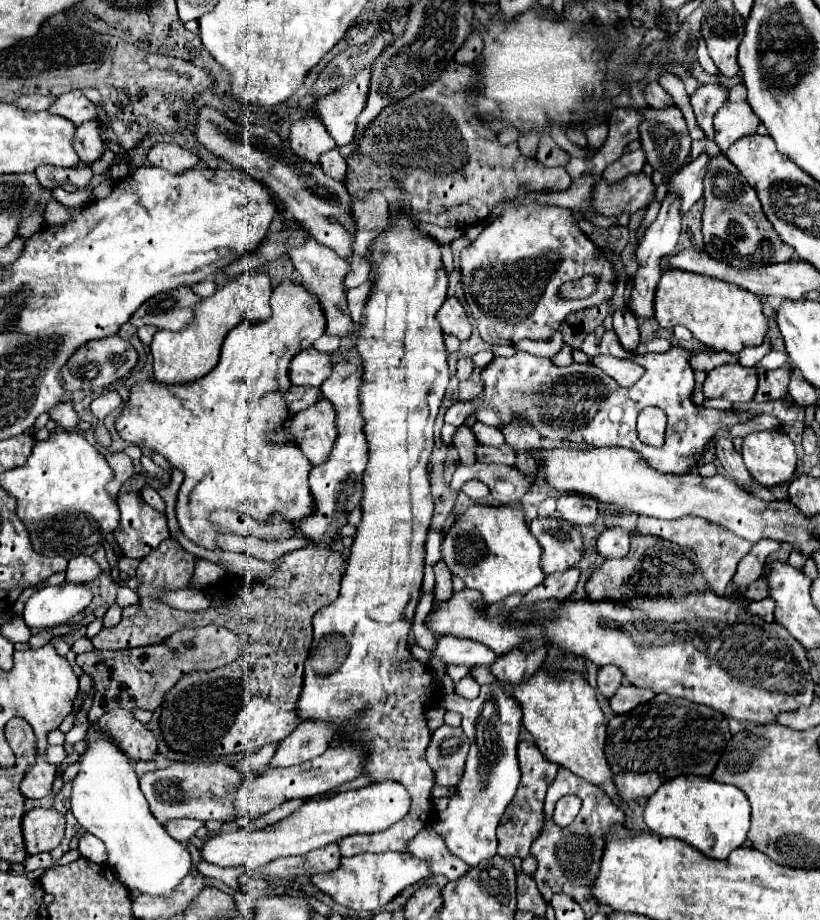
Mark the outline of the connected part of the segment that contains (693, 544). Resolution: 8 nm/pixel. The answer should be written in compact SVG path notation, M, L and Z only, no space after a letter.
M640 516L638 522L636 522L636 530L640 534L652 534L656 538L662 538L662 540L668 540L668 542L676 542L678 546L690 548L698 556L700 570L704 572L704 578L706 578L710 590L714 590L718 594L722 594L728 588L728 584L734 578L738 562L752 548L752 542L732 534L730 530L724 530L722 526L716 526L716 524L712 524L712 522L704 520L704 518L696 518L696 516L682 516L678 520L658 520L658 518Z

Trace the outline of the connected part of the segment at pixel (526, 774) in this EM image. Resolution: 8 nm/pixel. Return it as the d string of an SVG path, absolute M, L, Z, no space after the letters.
M520 742L518 744L518 762L520 762L522 780L520 780L520 786L518 786L514 800L510 802L510 806L504 812L504 818L500 820L500 826L498 826L498 854L504 858L512 858L512 856L526 858L530 854L532 842L540 836L540 830L544 828L546 790L560 770L560 766L556 766L554 762L548 762L540 754L540 750L536 750L536 744L532 744L532 742Z

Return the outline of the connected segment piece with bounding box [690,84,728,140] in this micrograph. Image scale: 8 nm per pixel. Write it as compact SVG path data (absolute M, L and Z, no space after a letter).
M724 84L700 86L690 98L694 106L696 122L708 140L712 140L712 118L726 100L728 100L728 88Z

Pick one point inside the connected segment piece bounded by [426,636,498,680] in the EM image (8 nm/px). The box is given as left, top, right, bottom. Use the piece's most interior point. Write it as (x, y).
(448, 650)

